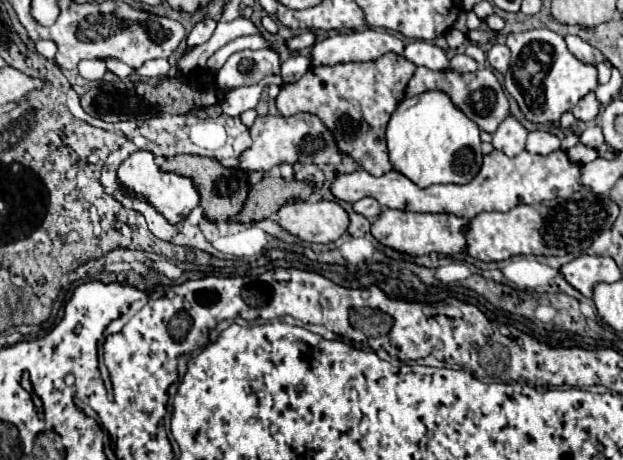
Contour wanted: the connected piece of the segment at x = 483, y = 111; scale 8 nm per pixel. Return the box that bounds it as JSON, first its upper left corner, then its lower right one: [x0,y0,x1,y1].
[405,68,509,134]

